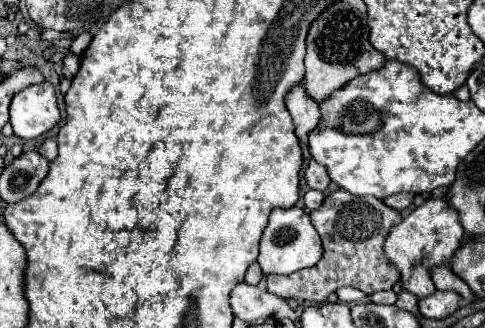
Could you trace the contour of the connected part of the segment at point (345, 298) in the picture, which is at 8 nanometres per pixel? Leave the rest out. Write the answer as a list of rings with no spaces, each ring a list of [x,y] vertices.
[[[340,288],[340,290],[336,290],[336,294],[338,294],[340,302],[344,302],[344,304],[362,302],[368,298],[368,294],[364,294],[362,290],[356,290],[356,288]]]

